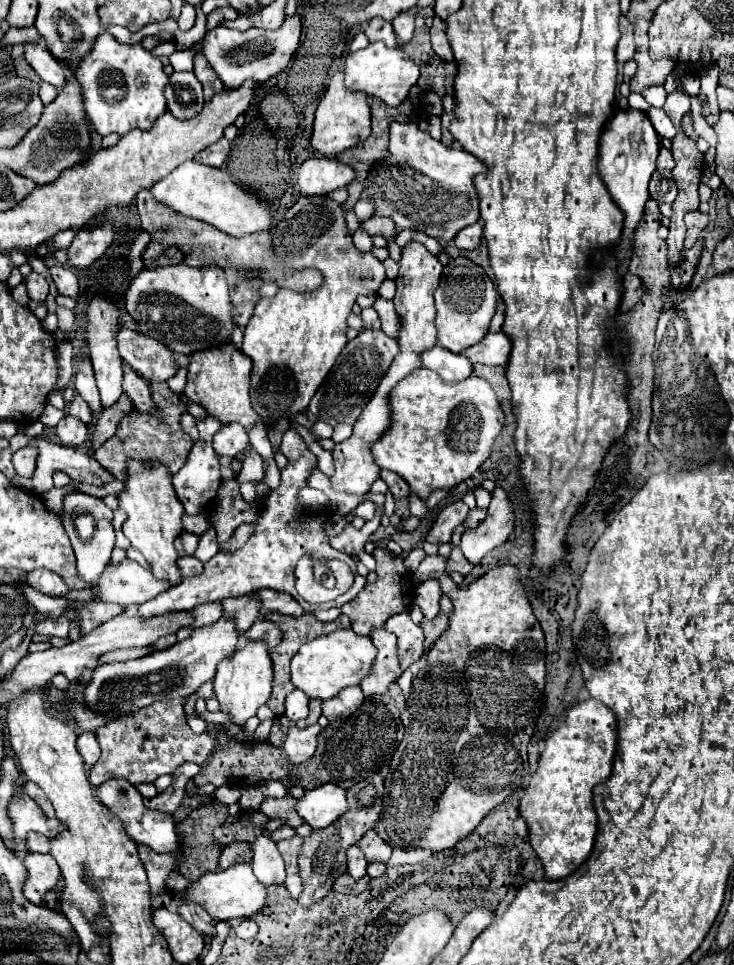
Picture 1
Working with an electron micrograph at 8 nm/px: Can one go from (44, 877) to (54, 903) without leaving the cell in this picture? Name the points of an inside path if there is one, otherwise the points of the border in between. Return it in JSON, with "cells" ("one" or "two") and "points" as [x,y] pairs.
{"cells":"two","points":[[41,904],[44,895],[50,889],[53,889],[53,886],[56,886],[57,880],[61,876]]}

